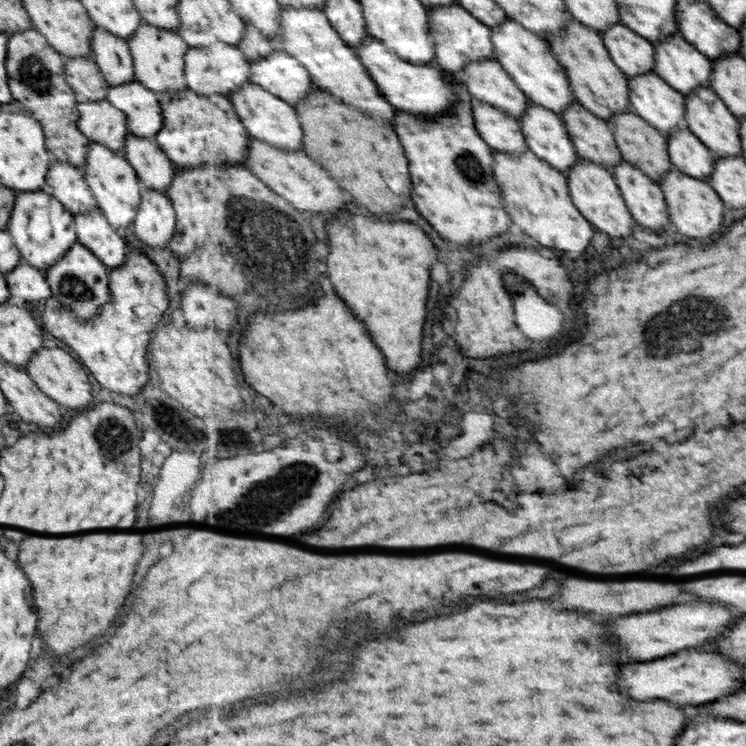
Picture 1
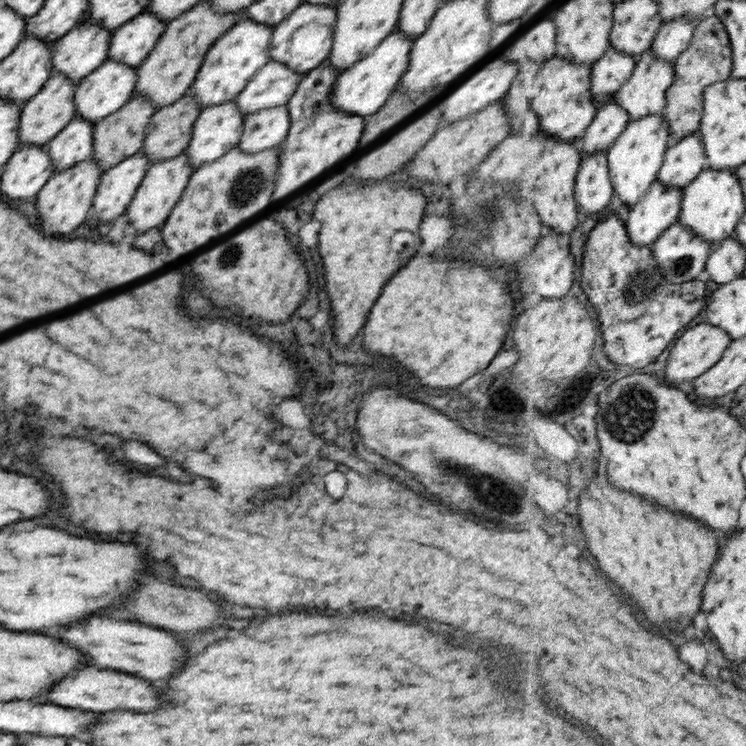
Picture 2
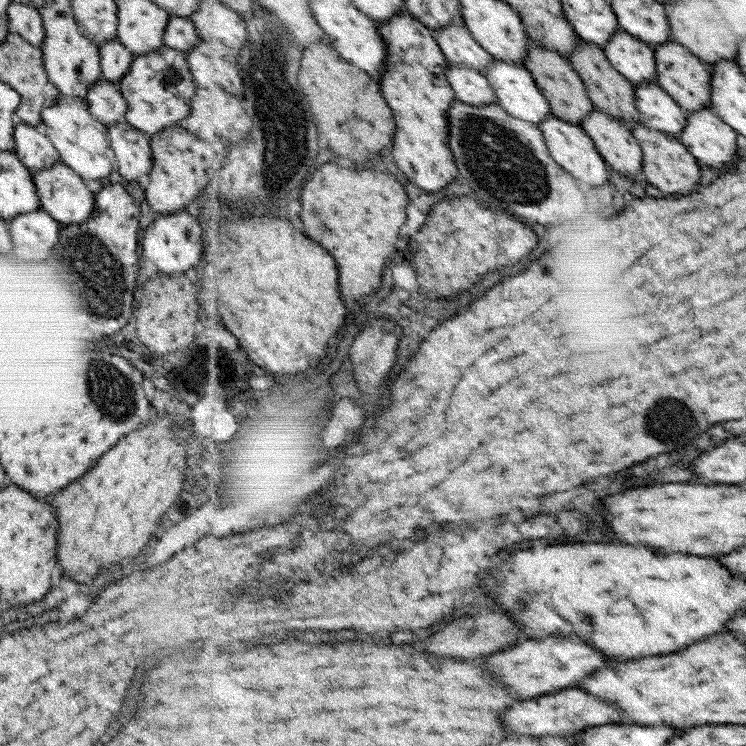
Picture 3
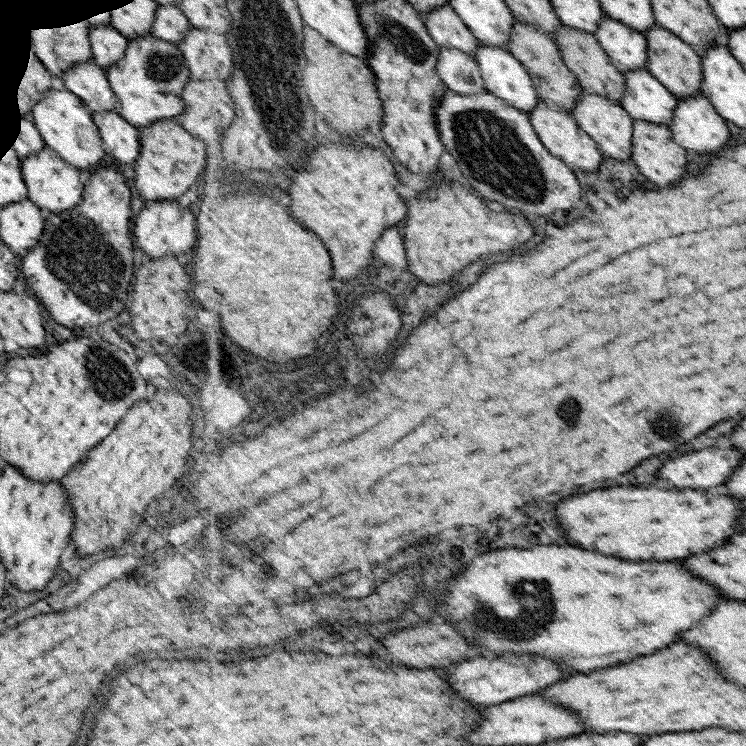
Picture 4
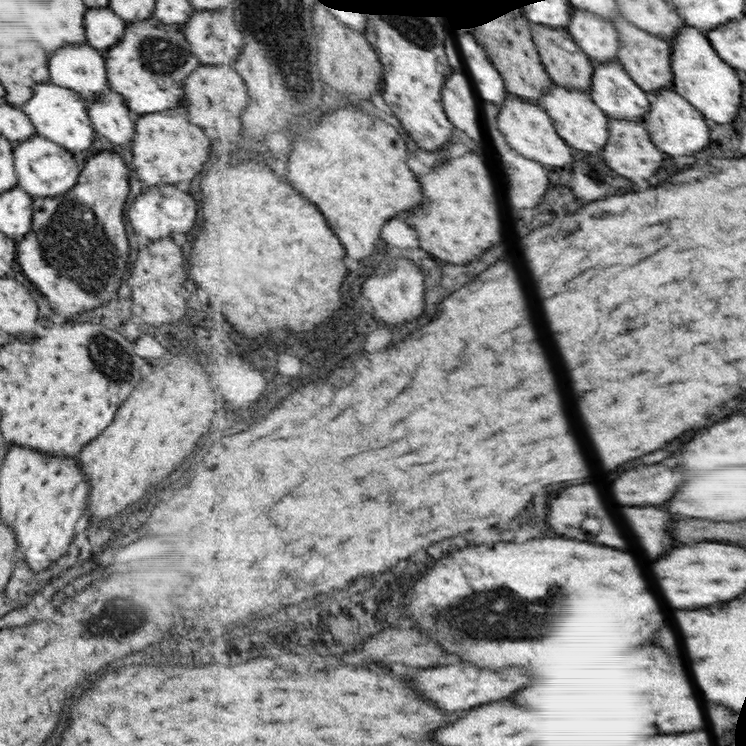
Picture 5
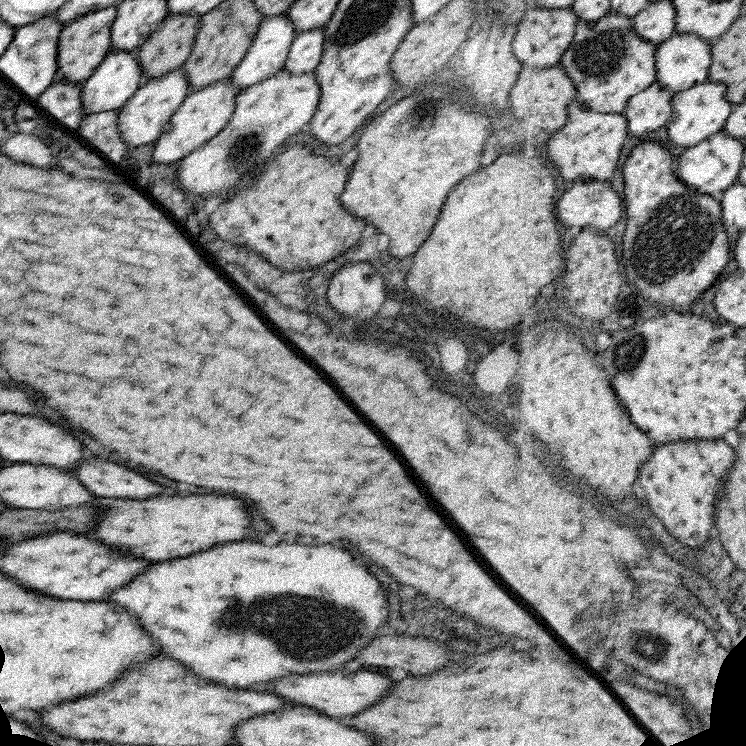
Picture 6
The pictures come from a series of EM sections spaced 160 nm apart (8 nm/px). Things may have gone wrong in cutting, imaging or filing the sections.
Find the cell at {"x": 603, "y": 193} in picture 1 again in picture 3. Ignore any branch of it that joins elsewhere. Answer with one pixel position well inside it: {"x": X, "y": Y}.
{"x": 572, "y": 147}

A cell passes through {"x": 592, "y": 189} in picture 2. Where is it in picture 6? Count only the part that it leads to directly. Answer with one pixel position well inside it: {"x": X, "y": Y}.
{"x": 651, "y": 109}

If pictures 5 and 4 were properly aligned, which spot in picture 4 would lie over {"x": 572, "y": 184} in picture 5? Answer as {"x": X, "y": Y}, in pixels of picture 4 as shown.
{"x": 592, "y": 177}

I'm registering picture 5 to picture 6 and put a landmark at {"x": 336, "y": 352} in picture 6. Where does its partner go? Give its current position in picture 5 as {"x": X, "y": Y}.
{"x": 418, "y": 333}

